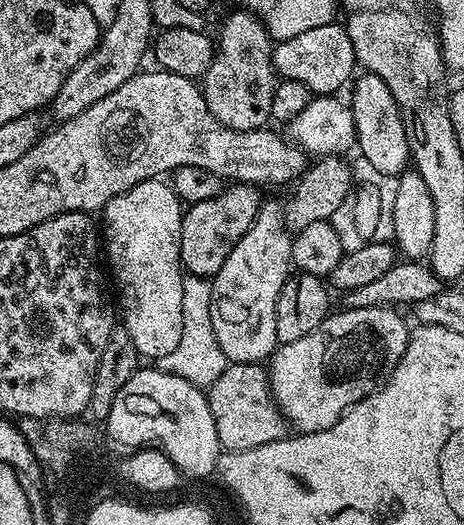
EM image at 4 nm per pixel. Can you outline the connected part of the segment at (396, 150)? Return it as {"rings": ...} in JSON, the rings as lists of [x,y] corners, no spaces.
{"rings":[[[366,71],[354,78],[354,85],[355,90],[349,96],[349,104],[355,120],[357,149],[363,152],[362,160],[373,163],[373,167],[377,167],[377,171],[382,173],[403,173],[411,161],[411,144],[407,141],[407,122],[403,120],[397,99],[393,99],[389,87],[385,87],[380,77]]]}

